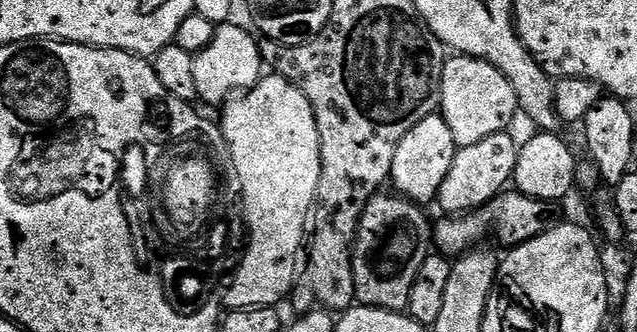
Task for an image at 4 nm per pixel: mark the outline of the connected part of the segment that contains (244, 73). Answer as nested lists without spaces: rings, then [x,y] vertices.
[[[236,22],[220,25],[215,38],[211,38],[211,46],[194,55],[195,90],[200,103],[224,105],[238,94],[248,92],[261,81],[263,75],[261,46],[258,37],[250,32],[240,28]]]

